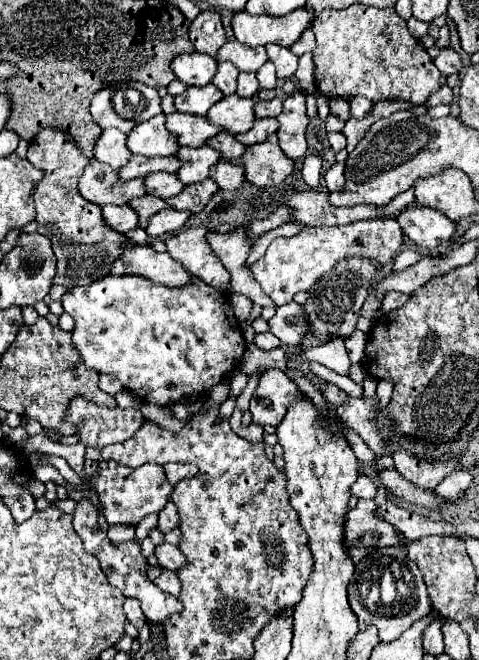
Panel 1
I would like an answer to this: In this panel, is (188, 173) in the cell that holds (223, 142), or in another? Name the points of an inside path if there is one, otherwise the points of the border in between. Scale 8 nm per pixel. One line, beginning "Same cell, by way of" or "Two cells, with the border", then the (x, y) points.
Two cells, with the border (206, 145), (210, 146), (211, 148), (213, 148), (213, 150), (216, 150), (218, 152), (218, 155), (220, 155), (220, 161)

